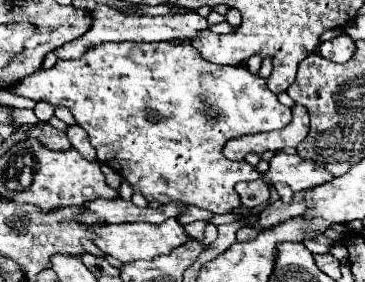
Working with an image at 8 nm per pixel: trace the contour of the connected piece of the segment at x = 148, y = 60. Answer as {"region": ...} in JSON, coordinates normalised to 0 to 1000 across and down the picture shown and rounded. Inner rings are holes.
{"region":[[[521,138],[438,152],[285,152],[247,174],[247,188],[230,188],[219,216],[170,216],[170,238],[153,230],[126,259],[142,259],[121,266],[126,337],[164,337],[164,365],[181,372],[208,436],[236,457],[268,571],[318,599],[356,649],[362,677],[378,677],[405,713],[433,720],[504,713],[586,755],[630,755],[652,741],[658,691],[641,656],[652,642],[712,635],[718,621],[674,571],[619,564],[608,550],[614,507],[652,479],[784,450],[800,415],[800,394],[729,309],[723,273],[685,259],[674,230],[586,230],[553,209]],[[186,238],[197,238],[192,280],[181,266]]]}

